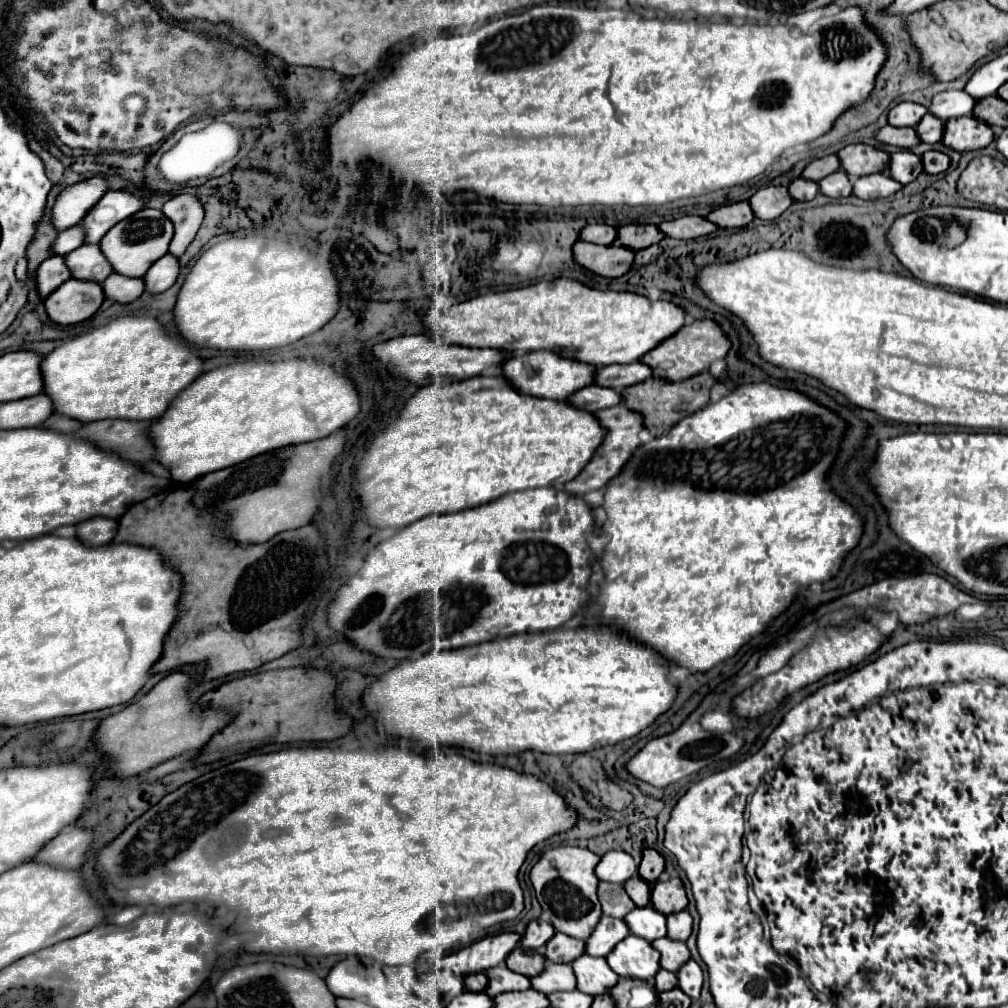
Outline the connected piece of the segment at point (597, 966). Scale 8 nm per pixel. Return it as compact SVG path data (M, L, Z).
M582 955L572 963L572 969L576 975L576 989L588 995L608 993L618 981L618 975L606 965L606 959L602 957Z

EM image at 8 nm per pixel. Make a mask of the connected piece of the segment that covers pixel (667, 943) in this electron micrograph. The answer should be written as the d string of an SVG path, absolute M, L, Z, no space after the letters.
M668 937L652 941L652 945L660 953L660 967L672 973L676 973L690 959L690 951L686 949L686 945L678 941L670 941Z

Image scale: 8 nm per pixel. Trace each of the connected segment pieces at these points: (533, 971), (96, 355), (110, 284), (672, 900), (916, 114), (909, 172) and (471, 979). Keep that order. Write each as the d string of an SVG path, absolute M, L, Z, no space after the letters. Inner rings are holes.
M516 947L514 953L510 953L506 957L506 967L514 973L534 977L534 975L542 973L542 969L544 969L544 955L540 951L534 951L534 949Z
M118 317L104 327L64 340L42 359L40 371L44 393L54 403L54 413L84 423L100 419L148 421L158 419L172 399L202 373L202 359L178 335L168 335L152 317Z
M112 273L102 283L104 295L116 303L132 303L144 293L144 281L142 279L128 279L120 277L118 273Z
M670 879L670 881L658 881L654 883L650 891L650 907L656 909L662 915L672 915L682 911L688 905L688 897L684 891L682 881Z
M898 103L888 113L888 123L892 127L916 127L918 121L928 113L924 105L918 103Z
M896 151L890 155L888 169L894 181L908 185L922 173L922 163L920 163L920 157L910 151Z
M472 973L472 975L466 975L464 977L464 985L468 991L474 991L474 993L482 993L488 985L488 979L484 973Z

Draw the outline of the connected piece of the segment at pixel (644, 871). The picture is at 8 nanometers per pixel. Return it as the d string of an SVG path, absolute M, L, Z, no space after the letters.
M644 849L642 851L642 863L638 867L638 875L644 881L654 883L662 871L664 871L664 859L662 859L662 855L656 853L654 849Z

